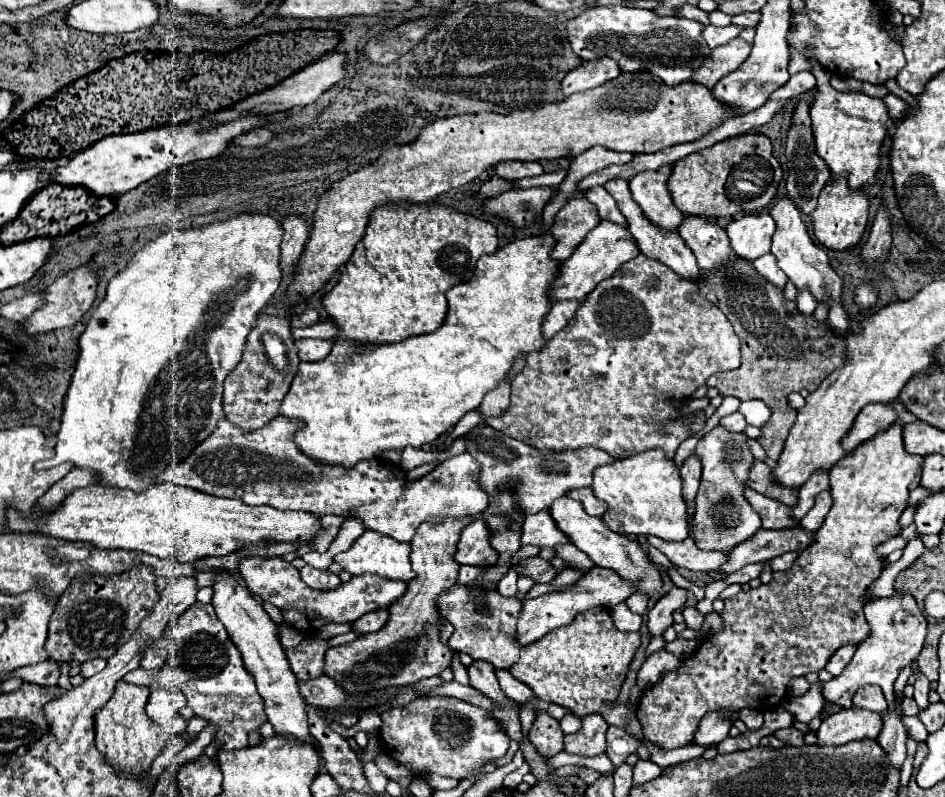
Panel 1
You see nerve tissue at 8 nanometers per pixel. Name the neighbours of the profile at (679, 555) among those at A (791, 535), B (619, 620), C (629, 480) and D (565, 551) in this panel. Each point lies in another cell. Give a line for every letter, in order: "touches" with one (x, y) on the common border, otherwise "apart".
A: touches (722, 562)
B: apart
C: touches (668, 540)
D: apart

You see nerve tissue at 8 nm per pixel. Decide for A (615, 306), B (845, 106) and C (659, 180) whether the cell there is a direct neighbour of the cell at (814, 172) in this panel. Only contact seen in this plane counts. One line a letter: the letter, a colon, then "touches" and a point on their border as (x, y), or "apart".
A: apart
B: touches (814, 142)
C: apart

